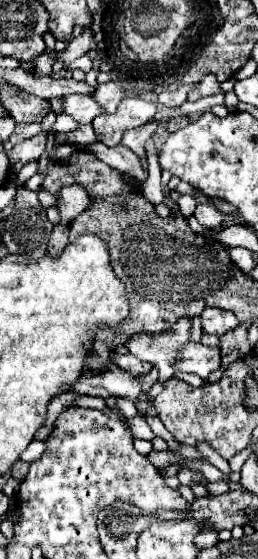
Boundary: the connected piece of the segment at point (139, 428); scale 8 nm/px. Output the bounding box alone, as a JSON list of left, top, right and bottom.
[128,416,154,440]

